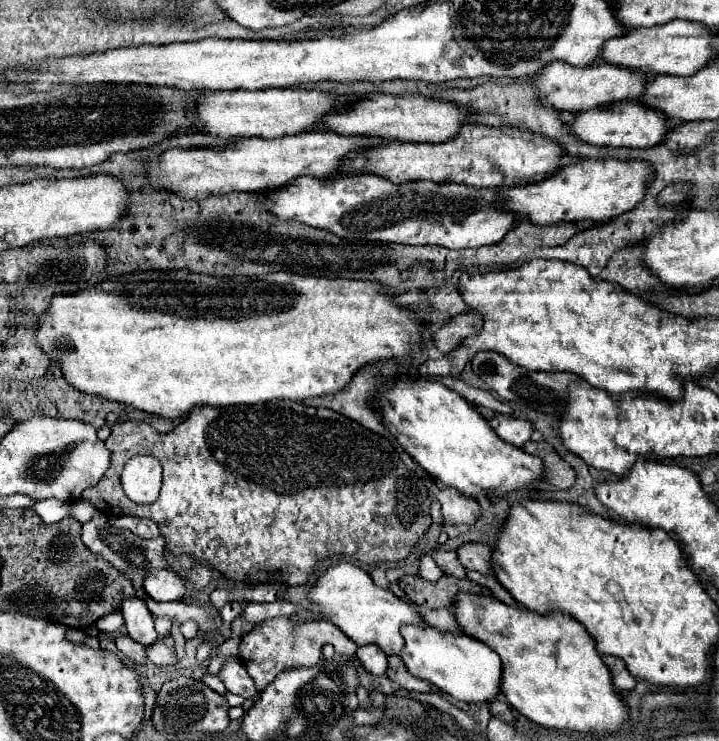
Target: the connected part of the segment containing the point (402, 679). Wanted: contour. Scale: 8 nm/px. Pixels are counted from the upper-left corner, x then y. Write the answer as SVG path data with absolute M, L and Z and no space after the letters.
M389 656L389 670L387 670L387 676L399 684L401 688L405 690L413 690L413 692L431 692L431 684L417 678L417 676L411 676L403 664L403 660L399 656Z

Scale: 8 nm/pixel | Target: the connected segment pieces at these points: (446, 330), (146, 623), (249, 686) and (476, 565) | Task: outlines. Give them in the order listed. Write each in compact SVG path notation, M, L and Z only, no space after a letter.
M469 312L461 316L453 316L447 324L435 330L433 334L433 344L441 354L449 354L461 346L461 342L469 336L475 336L481 332L483 326L483 316L479 312Z
M137 596L125 598L119 612L121 612L121 616L125 620L125 628L133 640L137 640L145 646L151 646L157 640L157 632L153 628L153 616L141 598L137 598Z
M229 660L229 662L221 668L219 678L223 680L223 684L227 686L229 692L239 694L239 696L243 696L245 700L257 700L257 698L261 696L261 692L255 688L253 678L247 674L245 666L243 666L241 662L237 662L237 660L233 660L233 662Z
M465 544L457 550L461 564L467 570L477 570L487 576L495 576L491 570L491 560L493 560L493 550L485 544Z

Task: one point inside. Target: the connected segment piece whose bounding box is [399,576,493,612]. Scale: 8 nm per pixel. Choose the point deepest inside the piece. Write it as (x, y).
(442, 594)

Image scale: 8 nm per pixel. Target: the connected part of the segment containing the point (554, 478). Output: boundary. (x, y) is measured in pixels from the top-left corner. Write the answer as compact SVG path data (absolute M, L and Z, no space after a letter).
M529 442L523 446L525 452L529 454L537 454L543 462L547 472L547 482L553 484L559 490L569 490L575 484L575 470L553 450L551 444L547 442Z

